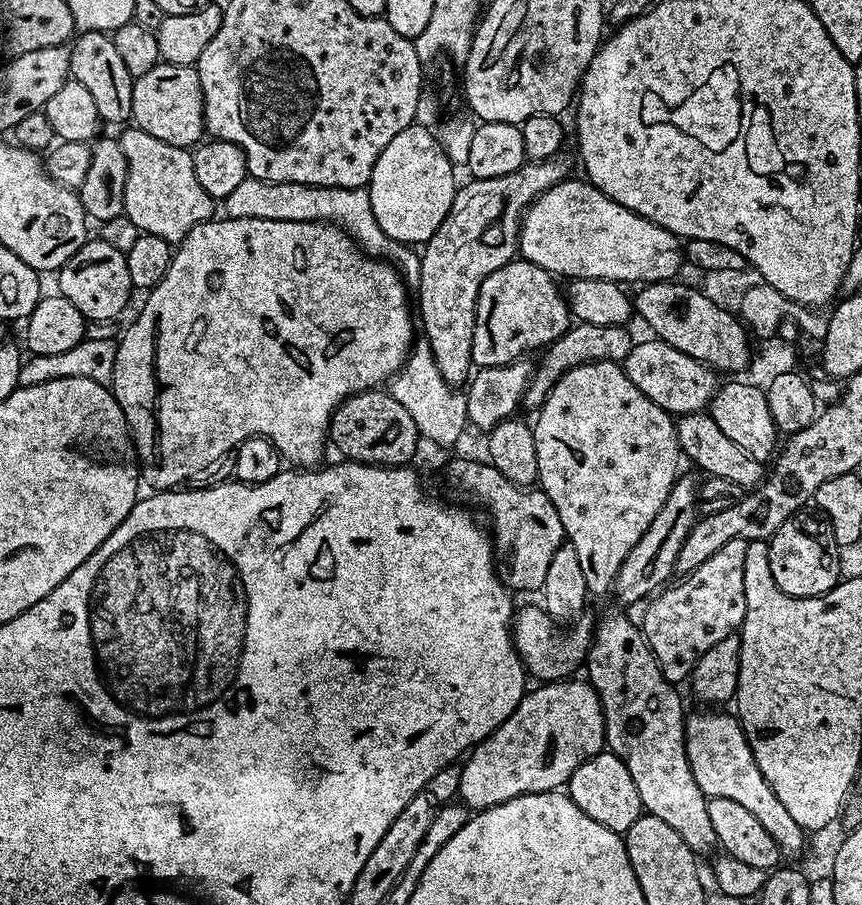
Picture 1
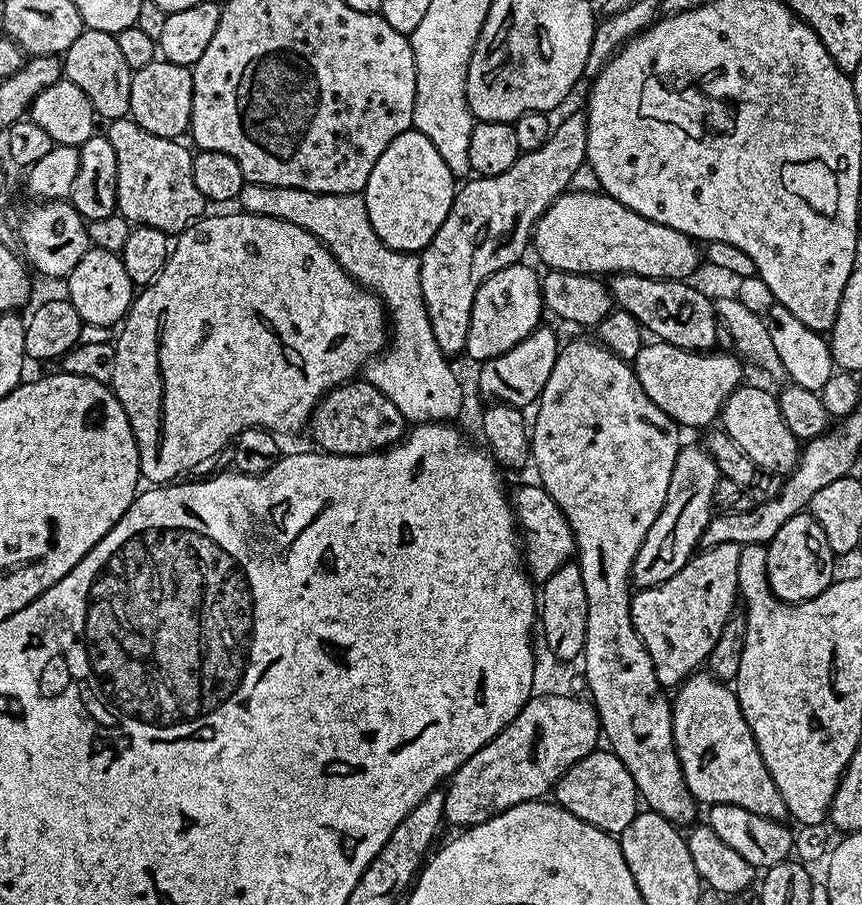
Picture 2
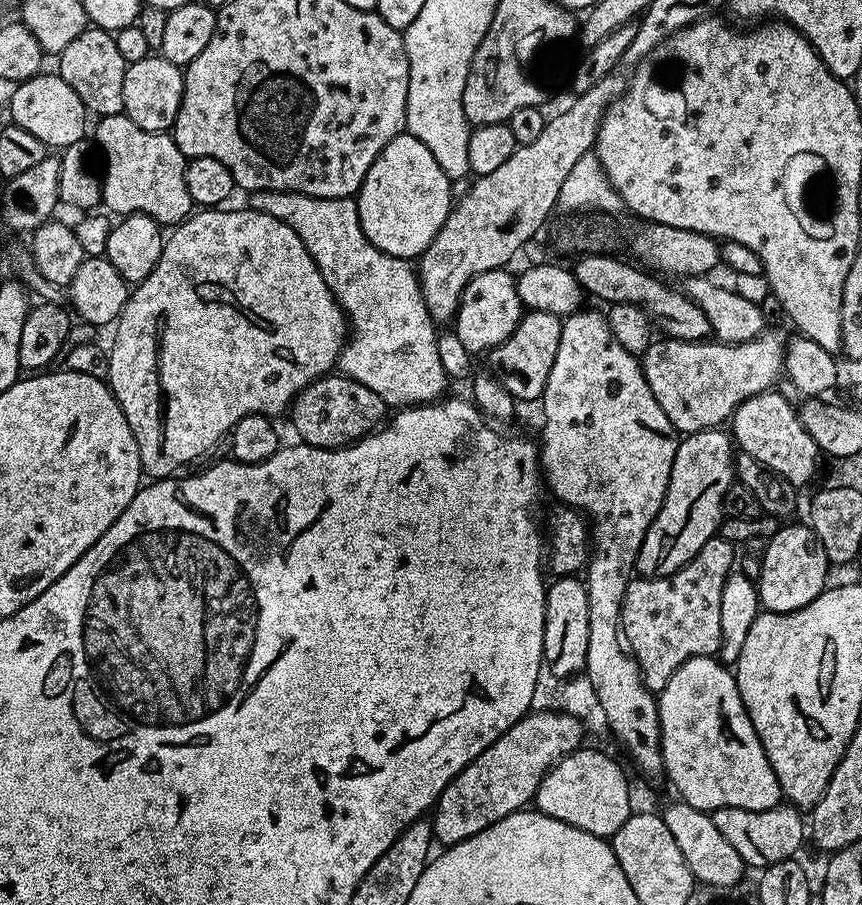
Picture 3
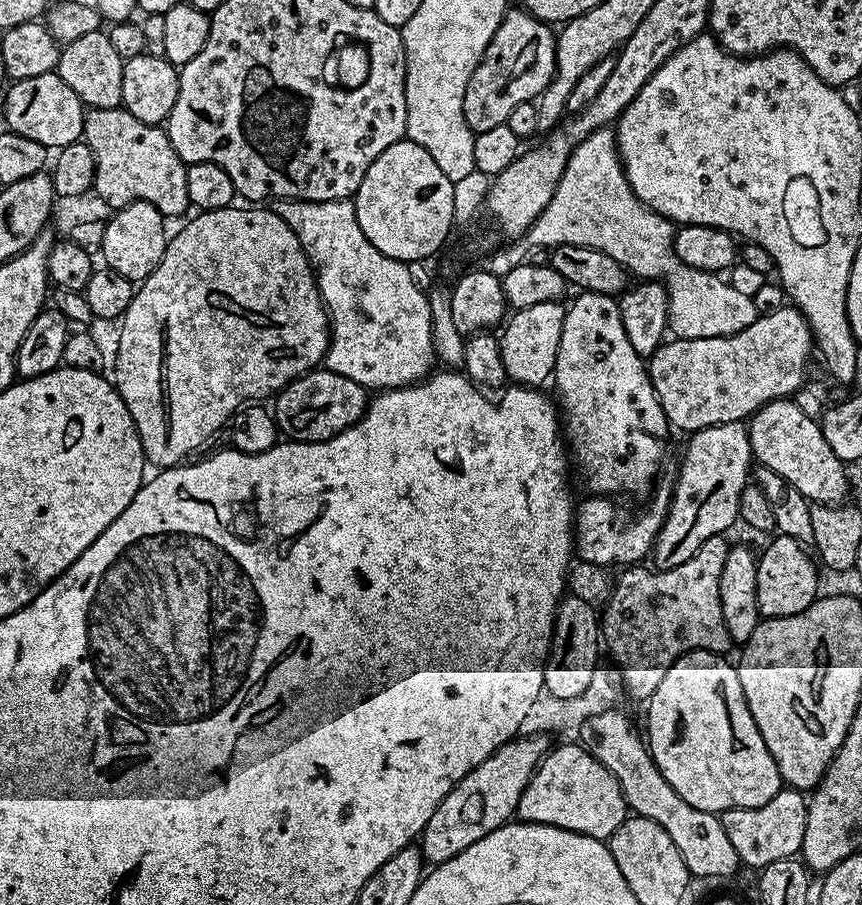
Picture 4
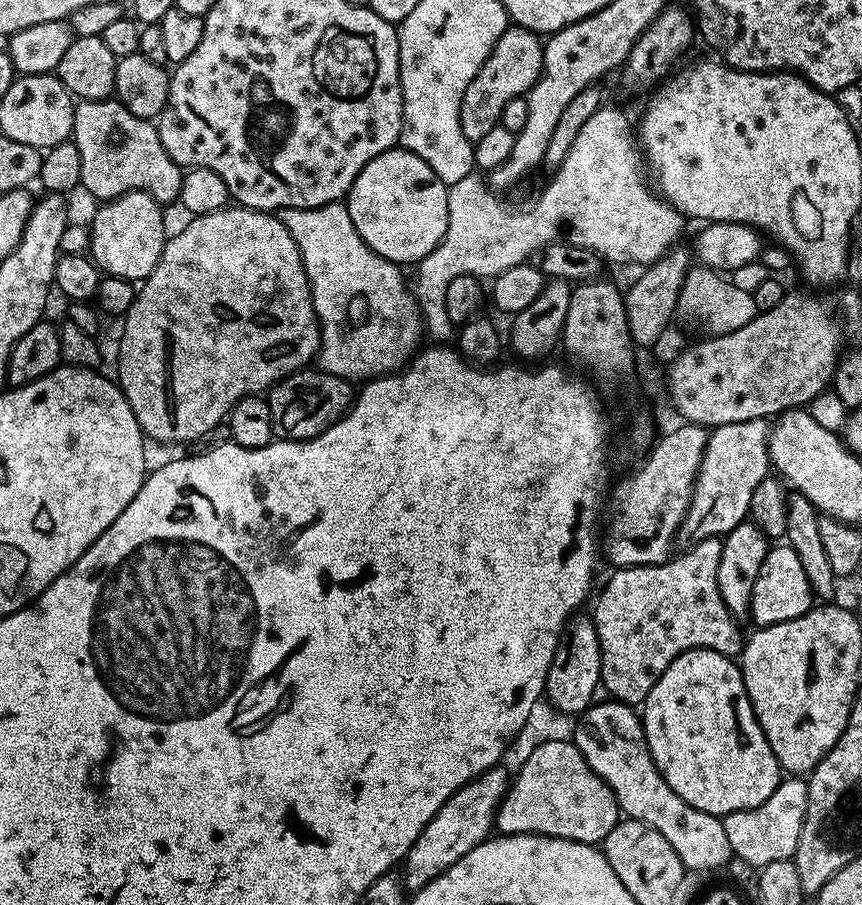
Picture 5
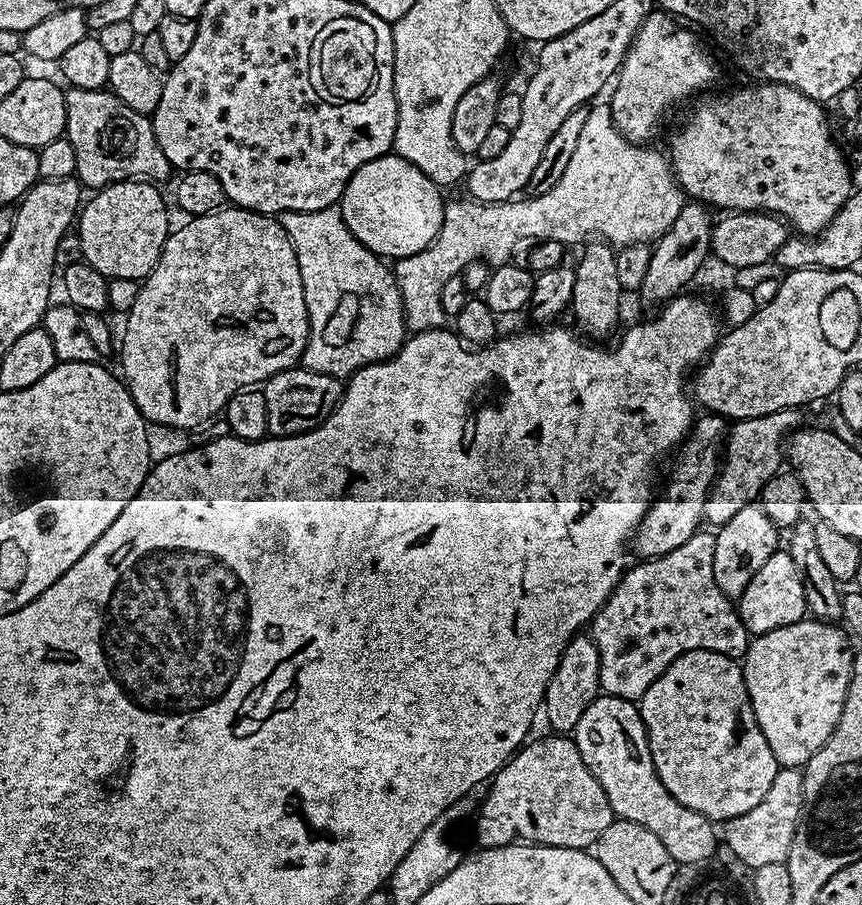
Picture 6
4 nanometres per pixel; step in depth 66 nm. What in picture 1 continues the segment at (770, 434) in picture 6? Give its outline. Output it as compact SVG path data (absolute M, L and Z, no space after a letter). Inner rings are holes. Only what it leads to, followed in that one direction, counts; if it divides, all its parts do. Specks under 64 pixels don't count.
M684 474L677 479L662 510L659 510L649 528L642 534L642 538L639 538L637 544L630 550L619 574L616 575L615 591L617 593L620 591L620 596L626 603L632 604L640 599L643 601L671 581L668 579L676 572L676 559L682 550L682 542L686 542L686 534L690 534L697 519L698 480Z

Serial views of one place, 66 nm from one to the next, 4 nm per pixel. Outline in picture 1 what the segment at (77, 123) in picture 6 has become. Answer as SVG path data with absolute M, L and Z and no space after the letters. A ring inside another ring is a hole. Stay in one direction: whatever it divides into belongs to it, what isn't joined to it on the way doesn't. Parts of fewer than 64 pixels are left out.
M135 126L128 127L118 136L128 167L124 215L134 222L140 234L157 236L167 244L179 245L186 238L186 234L194 230L194 226L213 219L213 198L198 183L198 177L194 174L192 152L189 149L170 146L170 142L162 142L162 138L146 134L146 130Z

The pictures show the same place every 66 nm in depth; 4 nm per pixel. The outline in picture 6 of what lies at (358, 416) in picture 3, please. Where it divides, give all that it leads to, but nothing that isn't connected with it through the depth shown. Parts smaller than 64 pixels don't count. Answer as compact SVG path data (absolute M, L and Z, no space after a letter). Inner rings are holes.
M303 366L287 368L264 381L262 391L266 398L268 436L297 436L324 424L326 418L340 404L345 385L330 374L311 372Z

